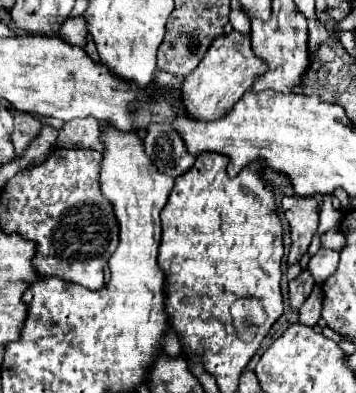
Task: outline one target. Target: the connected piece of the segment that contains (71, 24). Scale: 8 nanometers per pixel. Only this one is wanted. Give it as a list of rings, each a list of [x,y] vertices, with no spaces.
[[[81,17],[77,19],[67,19],[61,27],[61,37],[71,43],[71,45],[79,45],[79,47],[85,47],[87,43],[87,27],[85,23],[81,21]]]

